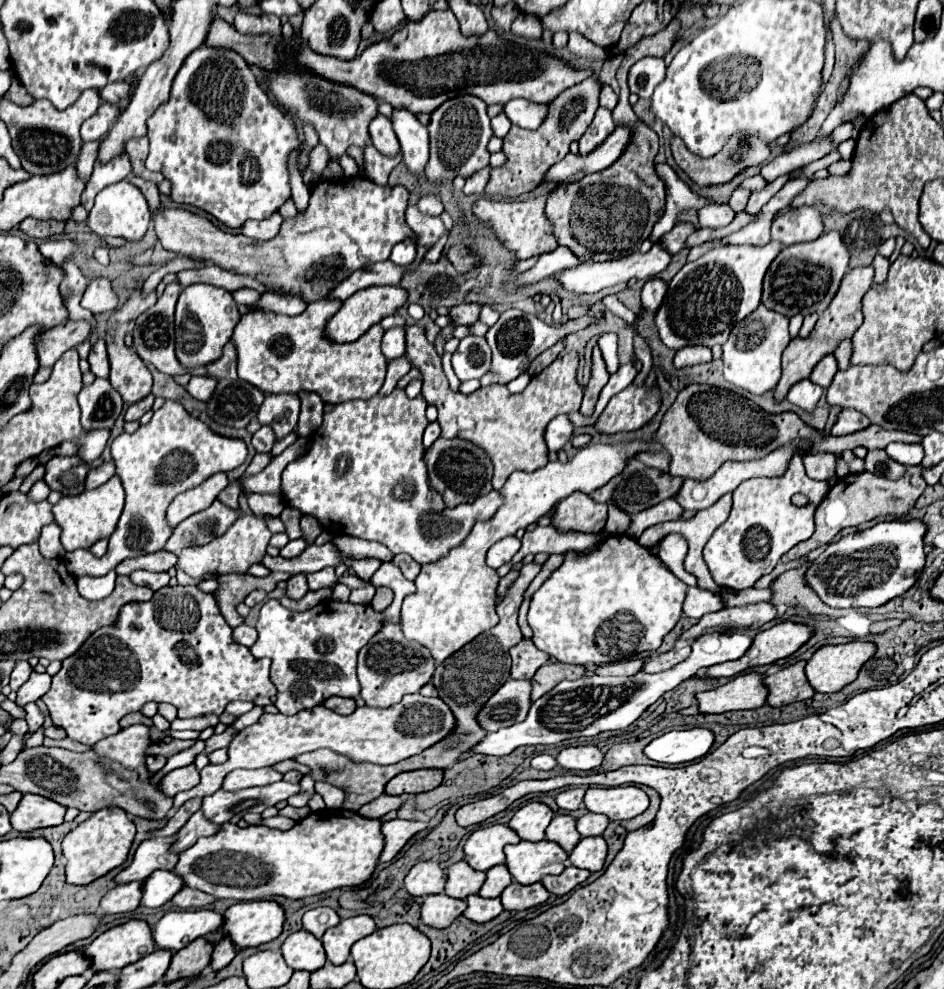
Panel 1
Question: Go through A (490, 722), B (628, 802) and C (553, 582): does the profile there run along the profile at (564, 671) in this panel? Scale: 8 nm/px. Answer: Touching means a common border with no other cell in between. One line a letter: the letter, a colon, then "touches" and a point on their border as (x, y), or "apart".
A: touches (531, 690)
B: apart
C: touches (570, 663)

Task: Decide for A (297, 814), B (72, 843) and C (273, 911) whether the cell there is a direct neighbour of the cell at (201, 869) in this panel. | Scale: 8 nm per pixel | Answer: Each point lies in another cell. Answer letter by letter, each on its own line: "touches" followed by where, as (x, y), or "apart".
A: touches (304, 817)
B: apart
C: touches (254, 899)

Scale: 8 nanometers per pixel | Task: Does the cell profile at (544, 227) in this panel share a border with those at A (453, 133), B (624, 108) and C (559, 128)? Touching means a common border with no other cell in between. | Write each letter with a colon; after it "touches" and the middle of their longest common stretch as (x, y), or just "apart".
A: apart
B: touches (549, 221)
C: touches (499, 198)

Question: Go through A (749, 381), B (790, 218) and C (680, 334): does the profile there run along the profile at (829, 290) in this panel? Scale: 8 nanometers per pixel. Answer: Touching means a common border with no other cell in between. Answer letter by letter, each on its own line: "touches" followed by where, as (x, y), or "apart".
A: touches (774, 311)
B: touches (803, 241)
C: touches (765, 273)

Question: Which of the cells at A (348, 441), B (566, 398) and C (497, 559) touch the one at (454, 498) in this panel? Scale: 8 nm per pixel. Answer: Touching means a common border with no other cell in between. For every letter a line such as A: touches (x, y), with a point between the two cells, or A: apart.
A: touches (463, 502)
B: touches (477, 447)
C: apart

